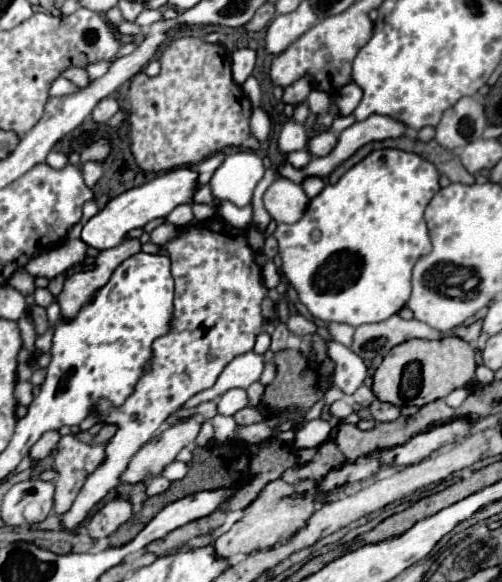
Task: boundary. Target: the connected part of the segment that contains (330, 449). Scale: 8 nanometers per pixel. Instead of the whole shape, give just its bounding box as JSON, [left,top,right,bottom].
[316,444,344,478]

